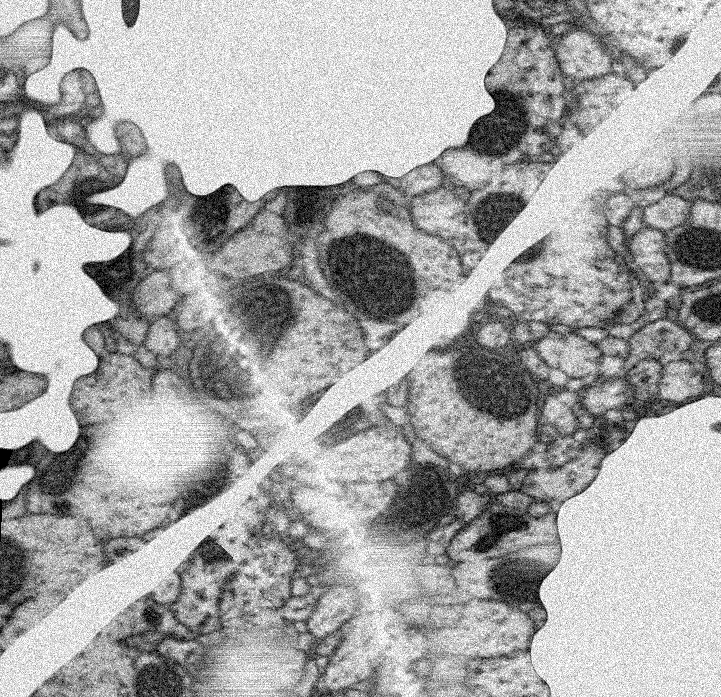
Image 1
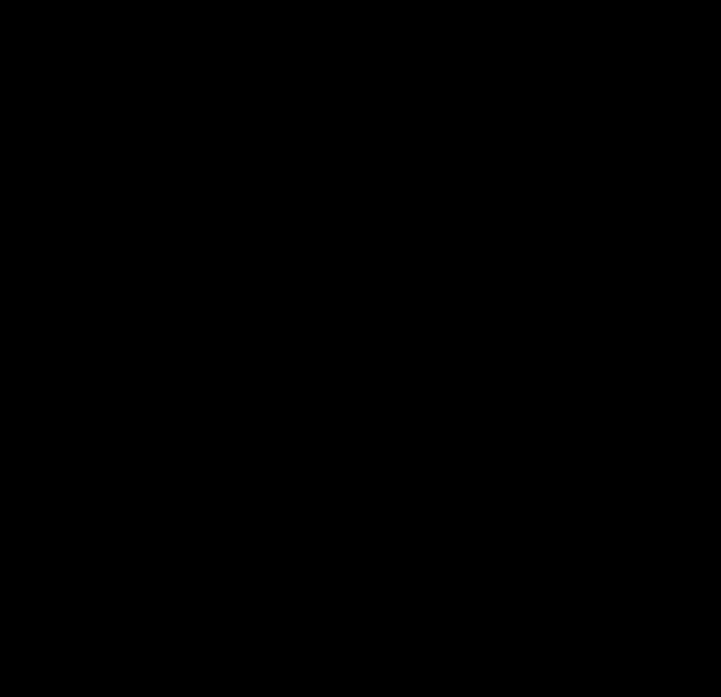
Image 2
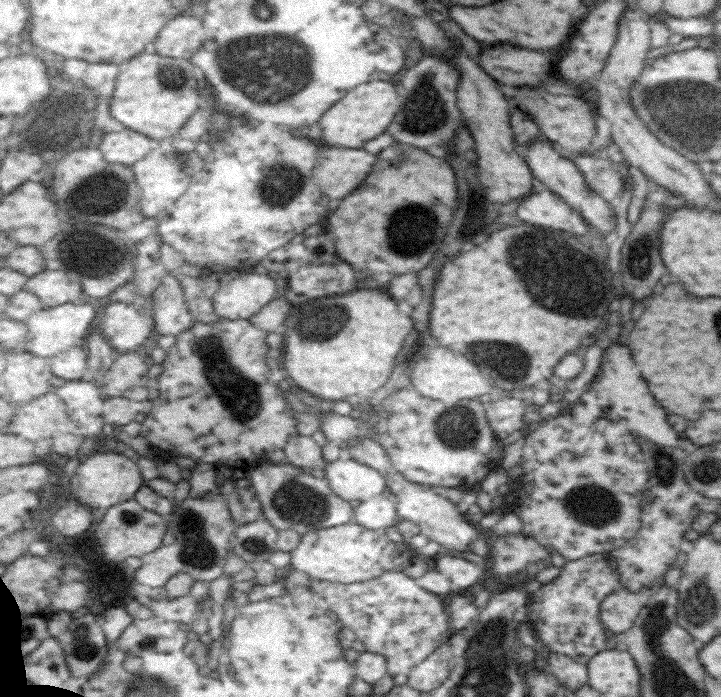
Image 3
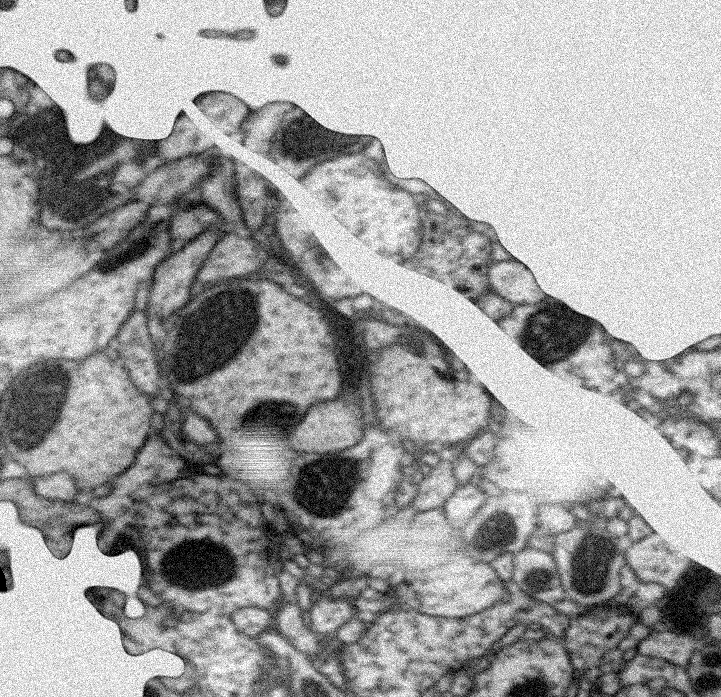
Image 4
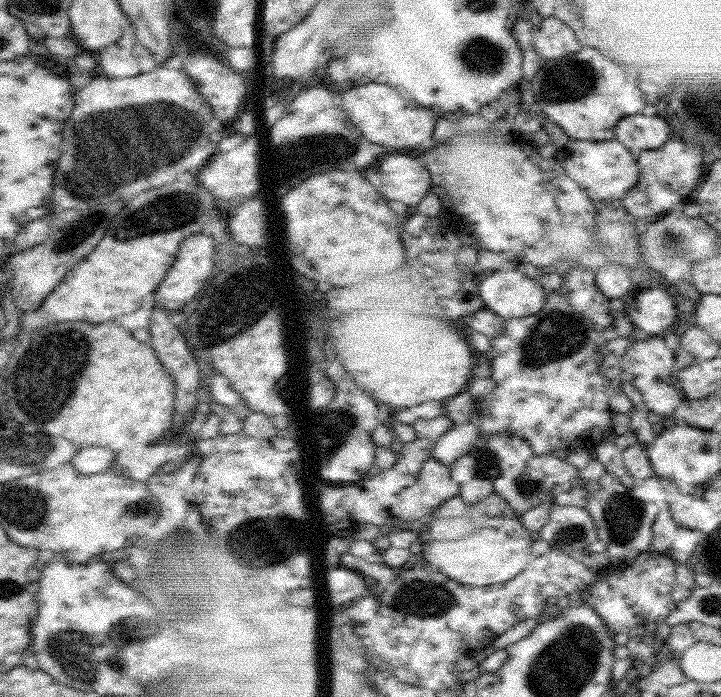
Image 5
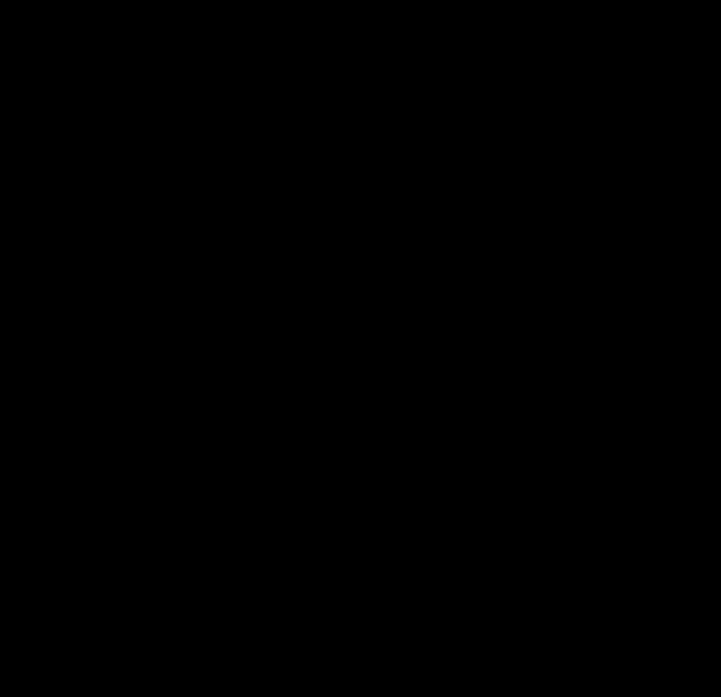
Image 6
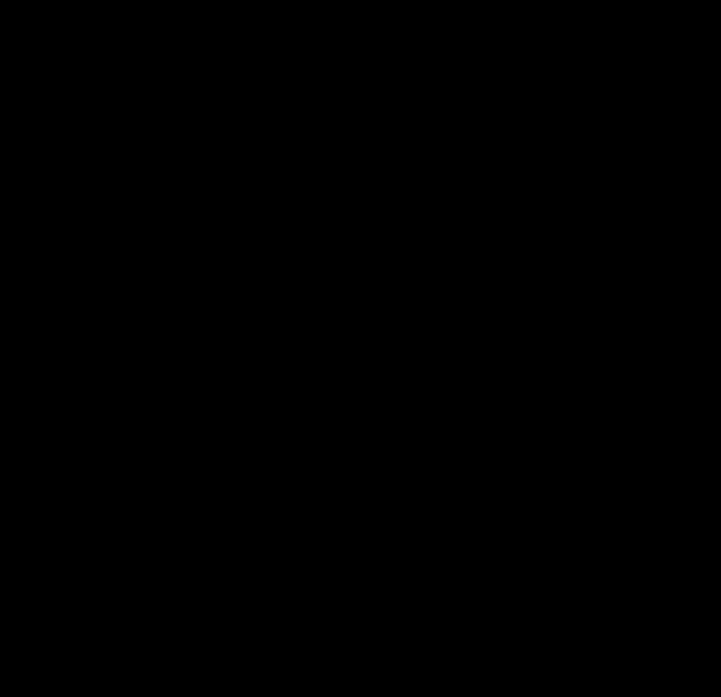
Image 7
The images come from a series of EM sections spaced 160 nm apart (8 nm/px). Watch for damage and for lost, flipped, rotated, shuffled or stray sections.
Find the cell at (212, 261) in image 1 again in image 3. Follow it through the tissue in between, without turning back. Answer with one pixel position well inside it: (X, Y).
(504, 178)

